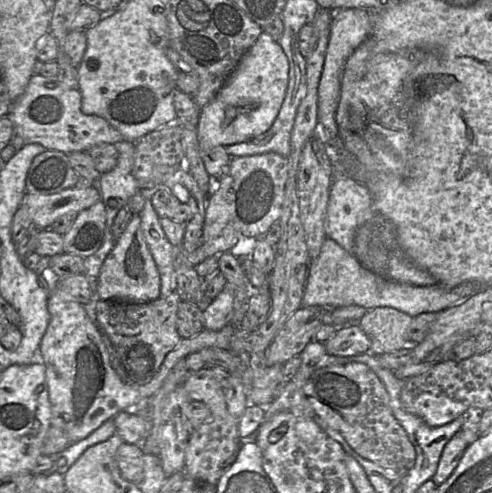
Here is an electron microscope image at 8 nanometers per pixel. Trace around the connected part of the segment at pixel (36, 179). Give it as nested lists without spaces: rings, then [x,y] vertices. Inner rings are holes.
[[[45,150],[32,161],[26,178],[26,193],[56,194],[76,186],[79,179],[67,154],[58,150]]]

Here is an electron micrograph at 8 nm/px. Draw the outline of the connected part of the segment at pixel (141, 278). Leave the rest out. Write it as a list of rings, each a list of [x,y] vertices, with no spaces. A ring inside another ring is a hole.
[[[140,213],[133,215],[125,231],[116,240],[115,246],[105,259],[97,281],[100,300],[117,300],[143,303],[160,297],[160,275],[141,231]]]

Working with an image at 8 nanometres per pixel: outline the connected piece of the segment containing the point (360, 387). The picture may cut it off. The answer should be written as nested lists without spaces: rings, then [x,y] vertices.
[[[349,362],[320,368],[309,377],[303,391],[315,413],[331,428],[338,431],[360,456],[384,468],[394,470],[400,476],[413,468],[416,458],[415,448],[392,412],[385,385],[366,364]]]

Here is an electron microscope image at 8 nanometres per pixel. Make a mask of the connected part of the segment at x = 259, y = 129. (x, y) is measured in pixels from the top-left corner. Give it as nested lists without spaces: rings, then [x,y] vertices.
[[[263,31],[215,98],[201,110],[197,125],[201,152],[248,141],[268,131],[280,111],[288,81],[288,58],[279,43]]]

